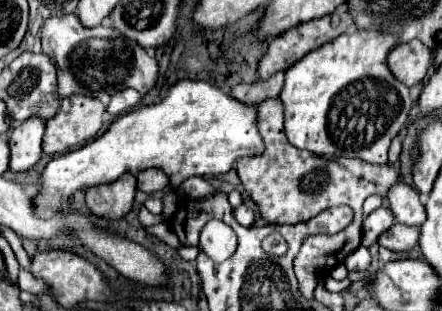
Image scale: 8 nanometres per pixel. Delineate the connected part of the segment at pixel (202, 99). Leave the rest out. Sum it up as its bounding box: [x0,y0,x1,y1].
[34,80,264,218]

